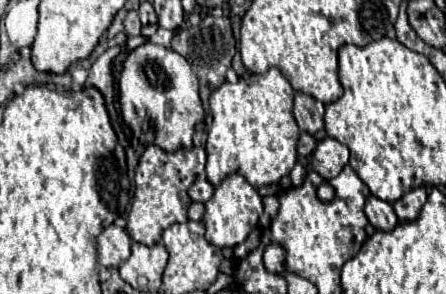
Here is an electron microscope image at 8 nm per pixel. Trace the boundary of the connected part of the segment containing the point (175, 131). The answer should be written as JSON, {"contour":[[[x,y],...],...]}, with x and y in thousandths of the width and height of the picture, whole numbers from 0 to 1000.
{"contour":[[[325,143],[285,184],[267,259],[271,395],[316,497],[357,497],[370,517],[433,503],[437,429],[455,415],[460,374],[446,333],[446,272],[428,218],[374,156]]]}

